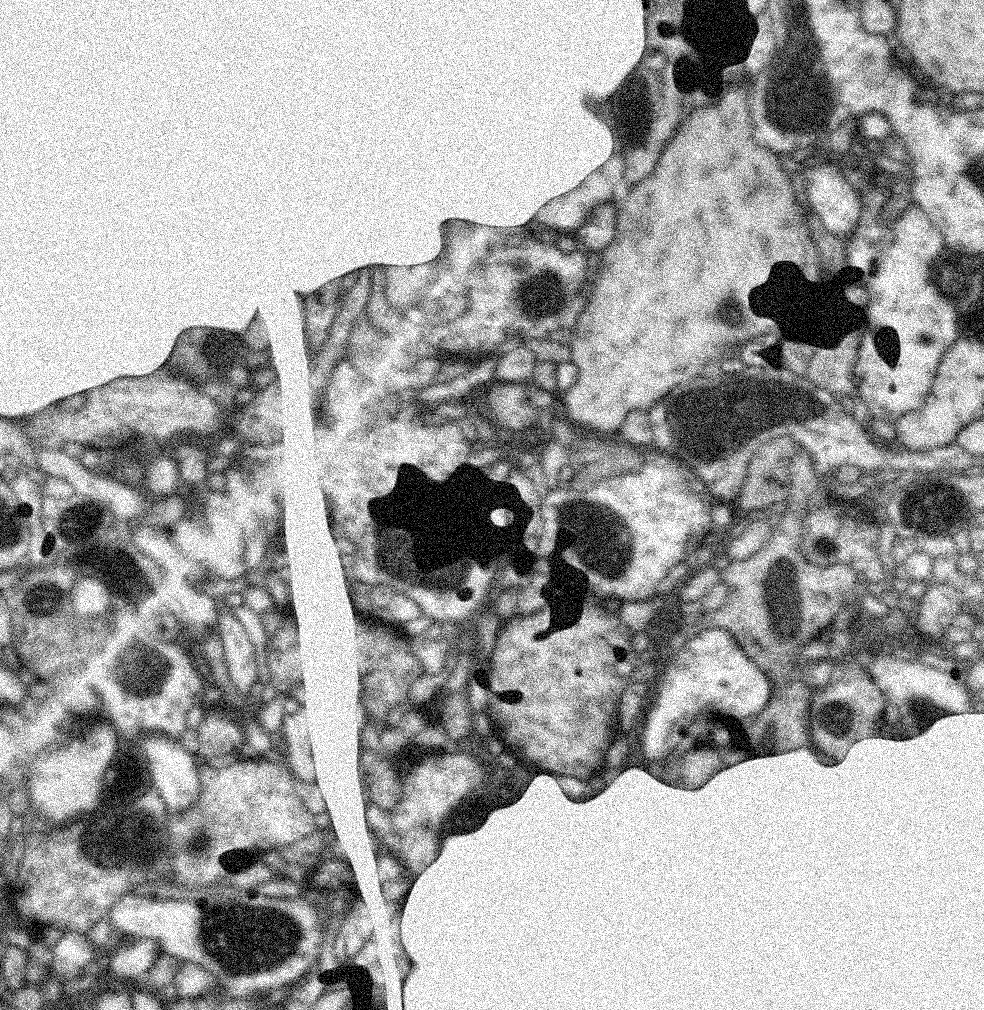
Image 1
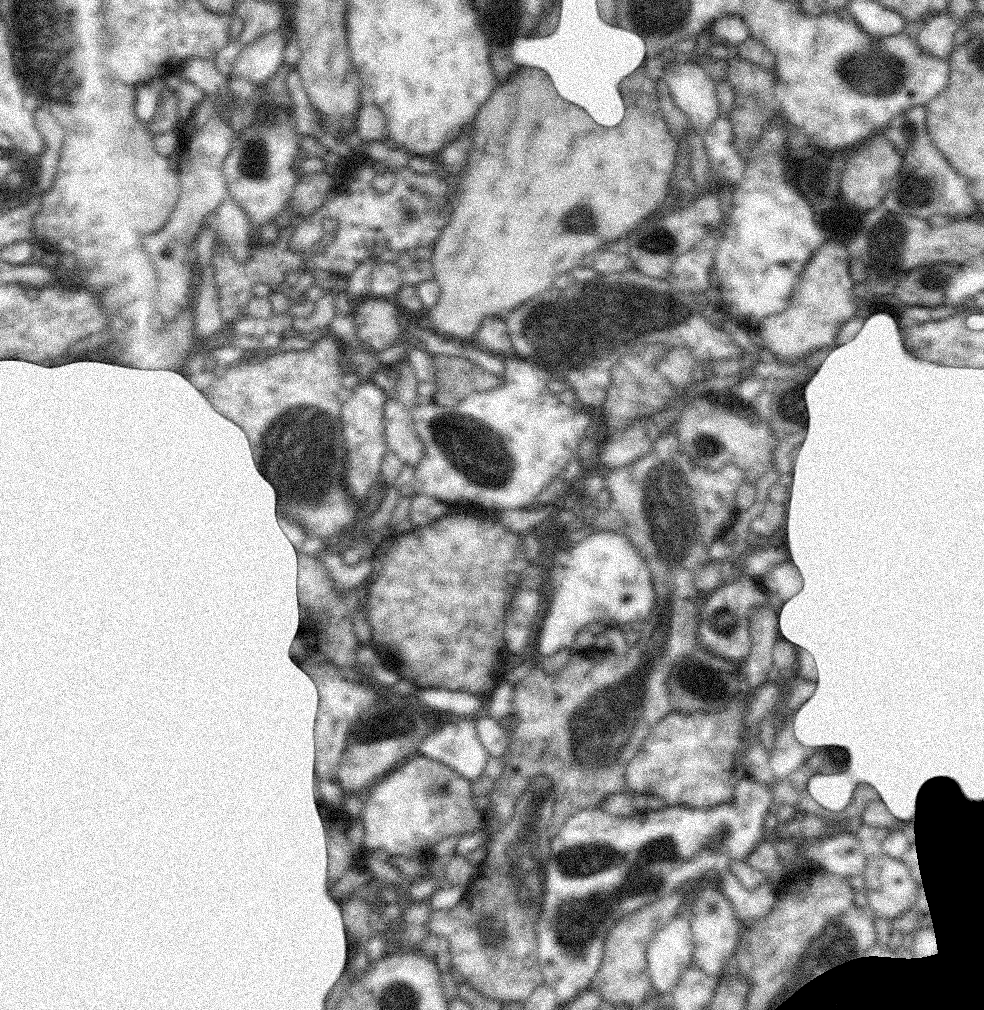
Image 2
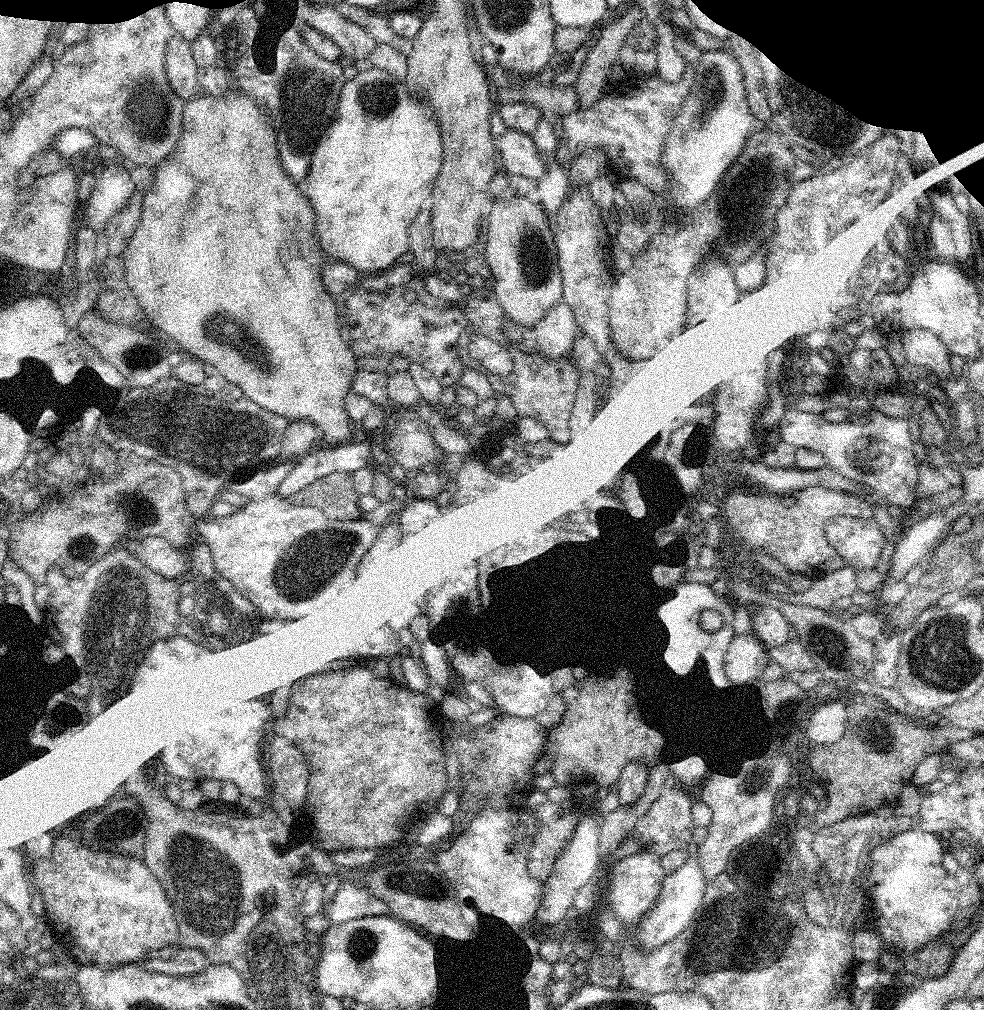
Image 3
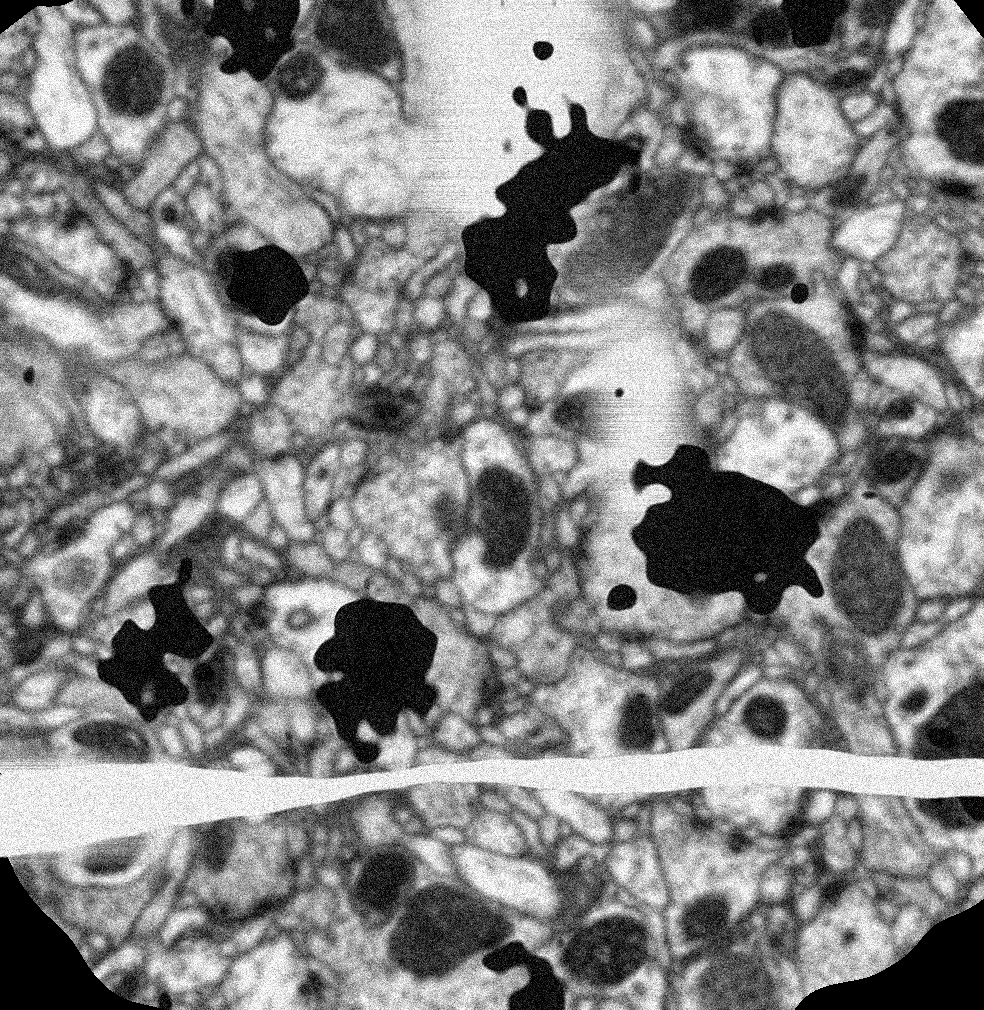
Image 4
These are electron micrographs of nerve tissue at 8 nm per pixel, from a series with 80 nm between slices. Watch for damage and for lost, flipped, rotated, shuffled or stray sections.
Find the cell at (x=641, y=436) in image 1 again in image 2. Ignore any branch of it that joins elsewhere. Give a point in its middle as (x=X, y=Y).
(x=493, y=336)

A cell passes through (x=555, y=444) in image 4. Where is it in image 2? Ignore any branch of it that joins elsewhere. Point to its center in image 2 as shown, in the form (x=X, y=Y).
(x=400, y=435)

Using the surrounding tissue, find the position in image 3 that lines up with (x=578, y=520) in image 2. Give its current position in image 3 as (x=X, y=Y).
(x=207, y=632)

